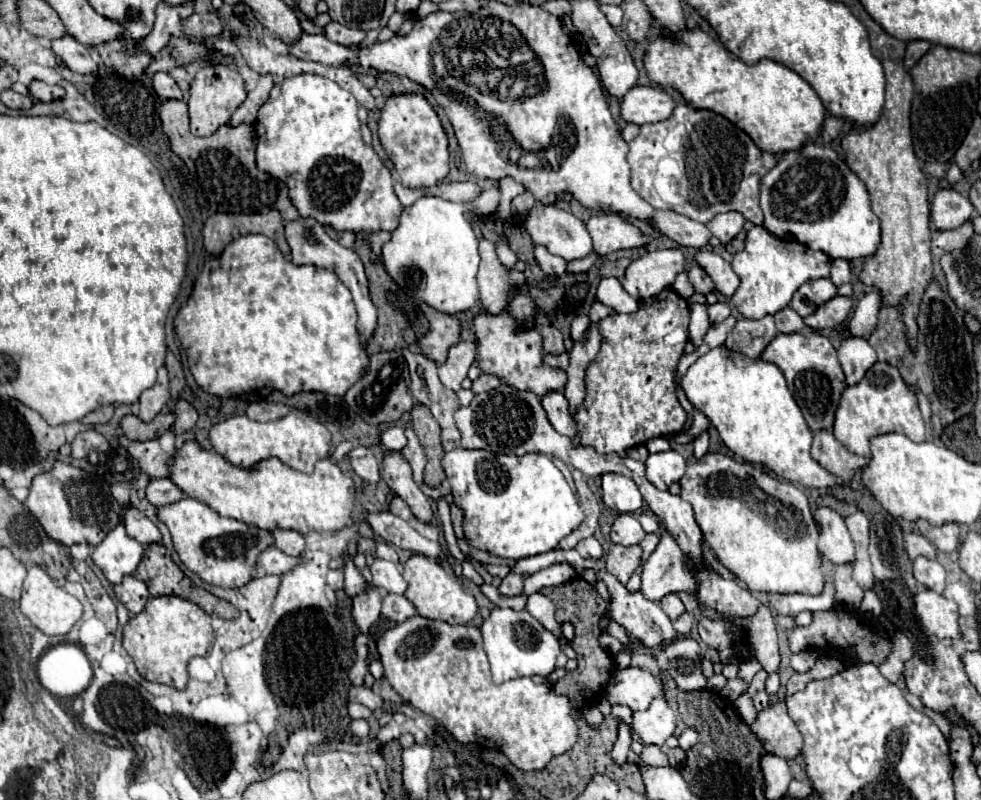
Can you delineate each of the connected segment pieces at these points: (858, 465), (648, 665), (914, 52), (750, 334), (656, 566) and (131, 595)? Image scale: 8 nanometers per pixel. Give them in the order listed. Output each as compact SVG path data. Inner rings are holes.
M816 431L812 443L812 457L840 481L850 483L852 477L866 467L866 459L850 453L832 431Z
M634 653L630 665L632 665L632 667L640 667L640 669L644 669L644 671L650 671L652 675L660 675L660 669L658 669L654 657L650 657L650 655L646 655L646 653Z
M910 41L908 47L906 47L906 55L904 55L904 67L906 71L910 71L916 61L930 49L930 43L928 41Z
M768 315L764 319L738 319L738 323L732 329L732 333L726 337L726 345L728 345L728 349L742 351L748 357L758 357L760 351L764 351L764 347L772 341L770 339L772 335L776 335L776 327L774 327L774 317L772 315Z
M666 531L644 565L642 591L652 601L660 601L668 593L696 593L696 581L682 561L682 549Z
M128 575L128 577L124 577L124 581L120 581L120 585L114 585L114 595L134 615L144 609L146 599L150 597L144 581L136 579L134 575Z

